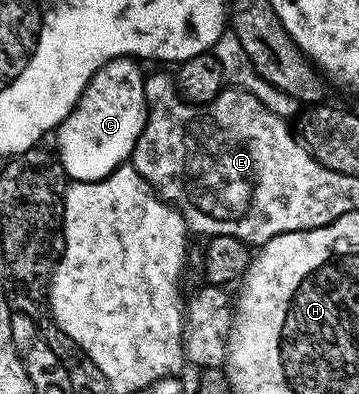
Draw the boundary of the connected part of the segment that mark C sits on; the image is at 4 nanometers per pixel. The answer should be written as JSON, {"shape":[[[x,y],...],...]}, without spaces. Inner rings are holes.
{"shape":[[[119,56],[108,61],[101,70],[86,84],[86,89],[78,99],[78,105],[64,118],[64,122],[56,129],[58,148],[56,155],[62,162],[62,169],[66,171],[71,181],[103,180],[111,176],[122,164],[127,163],[134,155],[134,147],[142,132],[146,128],[148,115],[148,101],[146,99],[146,76],[142,72],[143,65],[137,59]]]}

